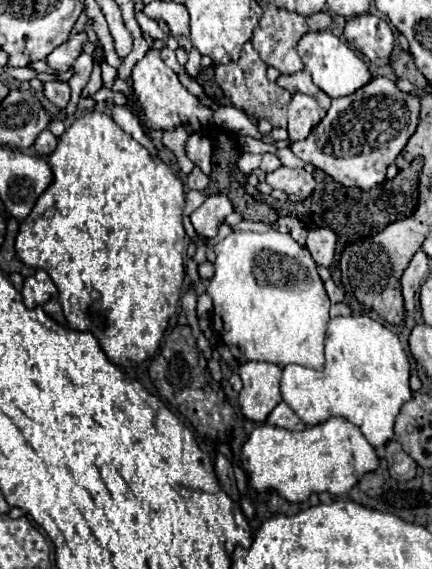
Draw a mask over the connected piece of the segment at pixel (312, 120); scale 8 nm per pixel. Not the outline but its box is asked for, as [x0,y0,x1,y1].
[274,93,325,149]

